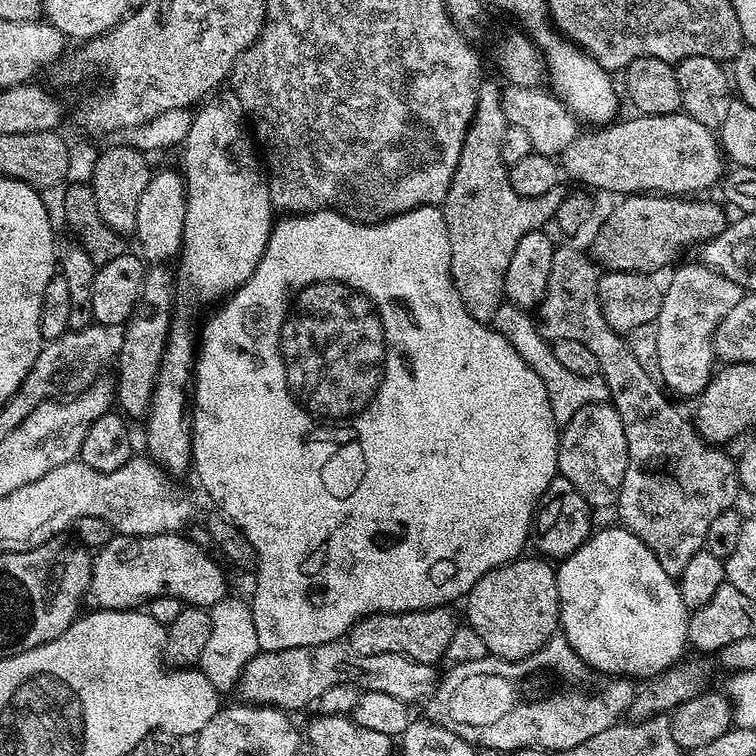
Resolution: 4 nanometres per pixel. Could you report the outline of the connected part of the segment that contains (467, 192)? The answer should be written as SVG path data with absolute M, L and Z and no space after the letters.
M485 79L481 83L480 91L476 93L472 109L472 121L462 142L462 154L458 158L458 166L454 170L454 178L450 182L450 190L446 194L442 205L446 213L446 235L450 242L450 270L452 281L466 306L466 310L476 320L490 322L498 310L498 306L505 303L504 283L506 282L506 266L510 266L510 257L514 249L526 234L543 229L544 223L551 221L556 215L558 206L565 194L563 187L550 190L546 194L537 196L523 196L510 186L508 165L502 158L502 134L508 129L508 119L500 105L502 95L501 85Z

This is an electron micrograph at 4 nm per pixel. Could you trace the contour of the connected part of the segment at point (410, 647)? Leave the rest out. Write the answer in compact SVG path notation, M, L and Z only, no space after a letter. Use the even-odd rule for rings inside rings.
M448 606L423 608L417 612L375 612L356 621L346 633L347 645L358 655L400 654L418 663L435 665L446 657L446 646L454 638L458 619Z

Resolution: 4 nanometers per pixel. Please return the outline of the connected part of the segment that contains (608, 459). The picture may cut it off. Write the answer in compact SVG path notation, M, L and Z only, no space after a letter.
M608 402L582 406L560 432L558 472L574 482L574 486L587 498L589 505L611 505L622 486L622 478L628 465L628 443L624 424L618 418L615 407Z

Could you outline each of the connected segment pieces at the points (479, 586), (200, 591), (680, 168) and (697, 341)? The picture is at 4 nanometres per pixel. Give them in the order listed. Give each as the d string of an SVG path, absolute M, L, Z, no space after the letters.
M517 558L487 572L467 594L466 623L486 642L489 653L501 661L521 660L534 654L560 628L560 599L556 568L547 559Z
M163 532L162 534L154 534L153 536L122 536L116 534L113 535L110 542L106 542L104 548L99 549L92 557L92 573L90 574L86 600L87 603L92 603L91 607L96 610L132 610L149 600L153 600L156 596L173 596L185 605L211 609L213 604L217 604L219 600L224 599L226 593L229 591L229 588L227 588L228 584L224 581L224 572L220 569L219 562L216 561L214 557L207 556L194 541L187 540L184 534L177 534L175 532Z
M683 111L669 116L633 115L633 120L617 119L603 126L593 127L592 132L581 131L570 146L558 153L558 163L563 175L577 180L577 185L588 190L601 188L604 192L619 194L704 194L707 188L721 183L725 175L725 157L713 129L690 118Z
M704 262L684 264L669 278L668 284L666 280L662 310L655 322L655 363L660 364L658 376L665 389L680 396L699 397L714 371L712 335L721 318L738 306L745 294L743 286Z

